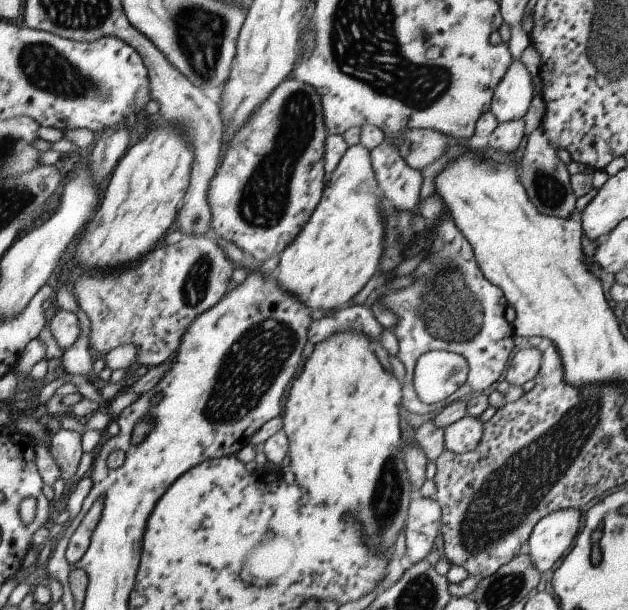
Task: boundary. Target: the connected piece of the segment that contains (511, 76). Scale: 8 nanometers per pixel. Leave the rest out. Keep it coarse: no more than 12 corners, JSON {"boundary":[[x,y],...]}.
{"boundary":[[512,58],[492,92],[497,122],[521,119],[533,90]]}

